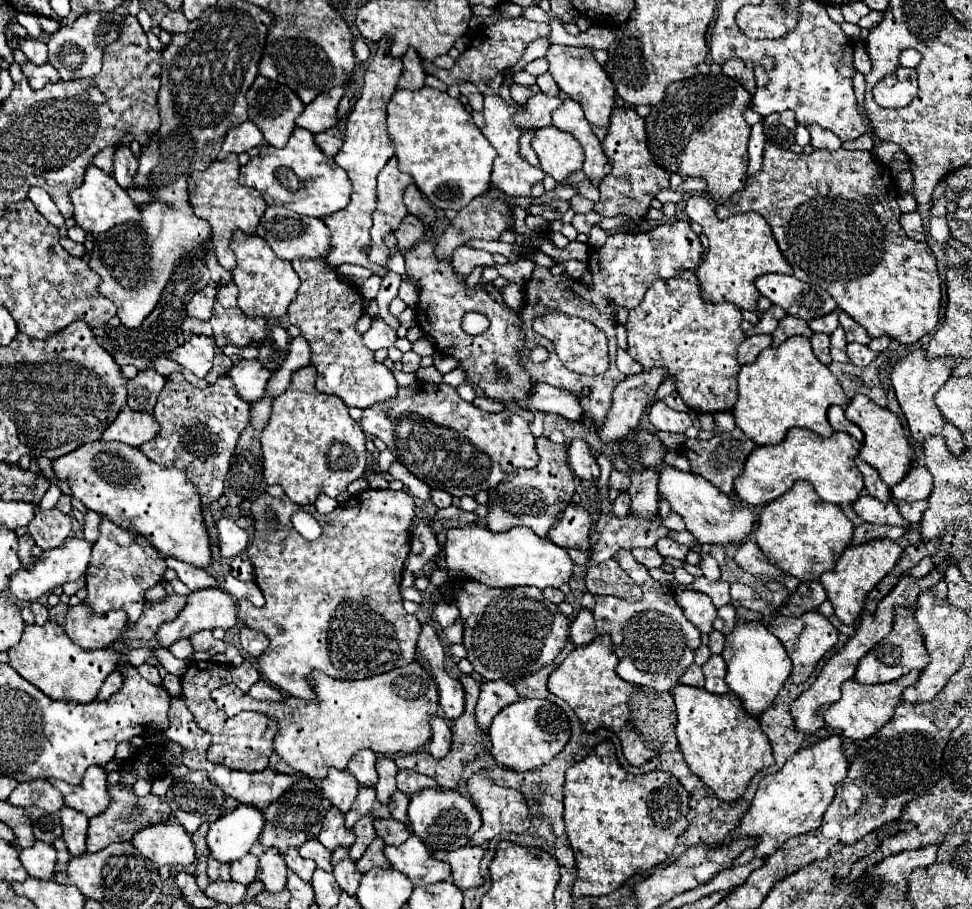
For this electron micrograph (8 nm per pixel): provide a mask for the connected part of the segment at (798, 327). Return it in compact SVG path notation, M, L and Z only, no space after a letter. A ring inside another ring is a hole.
M785 315L785 317L779 321L777 331L773 333L773 347L779 347L785 339L789 339L789 337L793 337L793 335L811 337L813 331L811 331L811 327L807 325L807 321L797 319L797 317L791 317L791 315Z

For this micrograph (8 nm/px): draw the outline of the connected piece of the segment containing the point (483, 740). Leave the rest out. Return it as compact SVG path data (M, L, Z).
M461 673L459 681L461 681L461 685L463 685L463 689L465 689L465 711L463 711L459 717L447 721L449 727L451 727L451 731L453 731L453 743L451 743L449 753L447 753L443 759L435 759L435 757L429 755L427 751L415 751L415 753L407 753L407 755L395 759L397 767L401 767L401 769L411 769L411 771L429 775L429 777L433 777L433 779L439 783L439 787L443 787L443 789L455 789L455 787L459 785L459 779L461 779L461 775L463 775L465 765L471 763L473 759L477 759L479 755L483 755L485 749L487 749L487 741L489 741L489 733L483 731L483 729L479 727L477 719L475 719L475 705L477 705L479 689L481 689L481 683L483 683L483 681L475 679L473 675L465 675L465 673Z

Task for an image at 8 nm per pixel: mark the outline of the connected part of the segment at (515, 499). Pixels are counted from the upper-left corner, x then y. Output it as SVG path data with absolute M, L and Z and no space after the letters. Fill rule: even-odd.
M547 437L535 439L535 449L541 457L535 469L519 469L513 471L499 487L489 489L489 515L487 527L491 531L507 531L515 525L527 525L539 537L547 537L549 527L555 523L557 513L563 511L571 503L571 495L575 493L575 477L567 463L567 447L549 441Z

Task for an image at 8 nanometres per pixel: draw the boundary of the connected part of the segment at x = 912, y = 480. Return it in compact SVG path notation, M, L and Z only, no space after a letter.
M913 461L905 479L891 489L891 495L901 501L919 501L927 499L931 489L933 489L931 473L925 467L921 467L917 461Z

